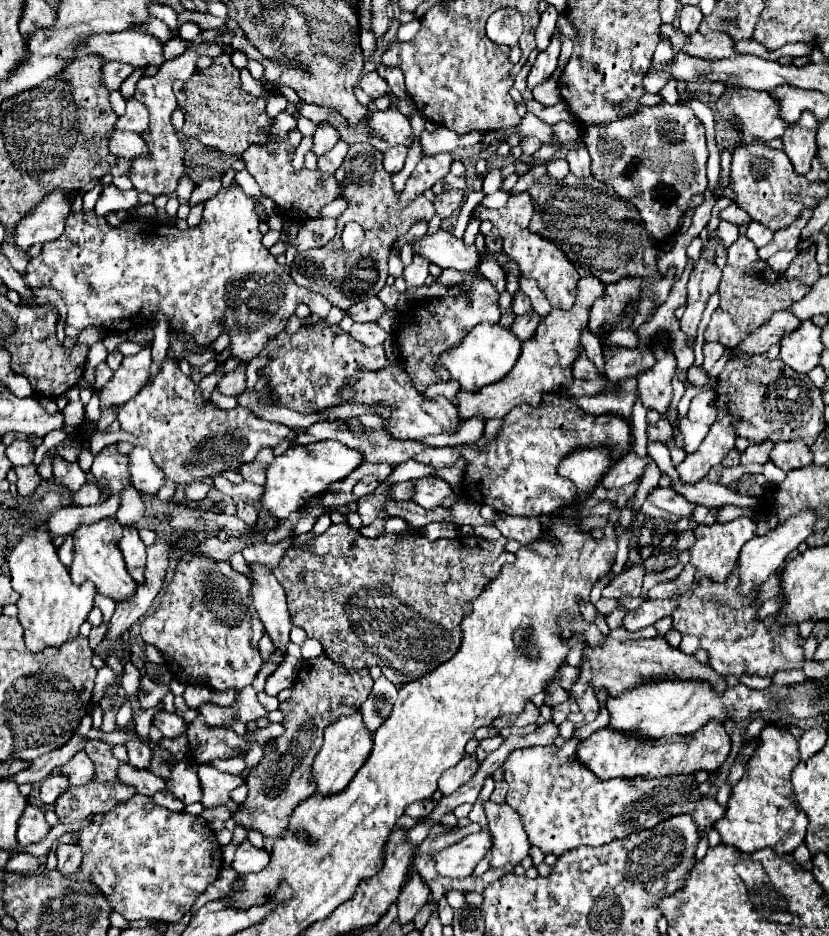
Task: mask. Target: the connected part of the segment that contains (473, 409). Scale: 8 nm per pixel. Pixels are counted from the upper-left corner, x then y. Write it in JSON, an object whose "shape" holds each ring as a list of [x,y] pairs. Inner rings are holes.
{"shape":[[[583,276],[577,284],[577,298],[571,310],[551,310],[549,316],[545,316],[535,332],[535,336],[521,346],[521,356],[509,376],[499,380],[497,384],[489,384],[481,388],[479,392],[461,392],[457,394],[457,406],[459,416],[471,418],[473,414],[481,414],[485,420],[489,418],[503,418],[507,412],[511,412],[519,404],[541,404],[541,398],[549,392],[557,392],[563,386],[573,384],[573,360],[581,356],[583,344],[581,334],[589,326],[589,310],[597,298],[605,296],[605,284],[597,280],[595,276]],[[581,348],[581,352],[577,352]]]}

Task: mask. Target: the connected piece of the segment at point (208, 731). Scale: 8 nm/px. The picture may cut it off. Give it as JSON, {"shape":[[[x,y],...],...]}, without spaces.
{"shape":[[[203,714],[189,724],[189,748],[199,764],[207,764],[213,758],[235,758],[245,750],[245,738],[233,728],[209,726]]]}

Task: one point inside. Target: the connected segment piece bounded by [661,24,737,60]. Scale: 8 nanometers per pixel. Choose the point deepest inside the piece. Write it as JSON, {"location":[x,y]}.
{"location":[716,45]}

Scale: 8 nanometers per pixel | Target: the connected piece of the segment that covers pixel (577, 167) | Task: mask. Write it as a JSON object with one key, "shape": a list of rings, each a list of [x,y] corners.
{"shape":[[[579,148],[579,150],[575,150],[575,152],[571,150],[565,160],[569,162],[569,168],[571,168],[571,172],[573,172],[575,176],[579,176],[579,178],[589,178],[589,176],[591,176],[591,168],[589,168],[591,158],[589,158],[587,148]]]}

